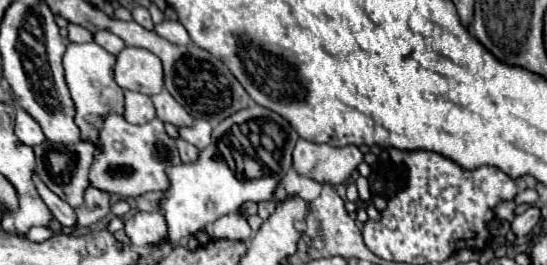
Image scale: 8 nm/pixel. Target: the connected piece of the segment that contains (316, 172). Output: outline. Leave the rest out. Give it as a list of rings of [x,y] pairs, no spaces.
[[[299,139],[293,151],[293,167],[299,175],[319,183],[339,185],[351,177],[355,167],[363,161],[363,153],[355,145],[331,147]]]

